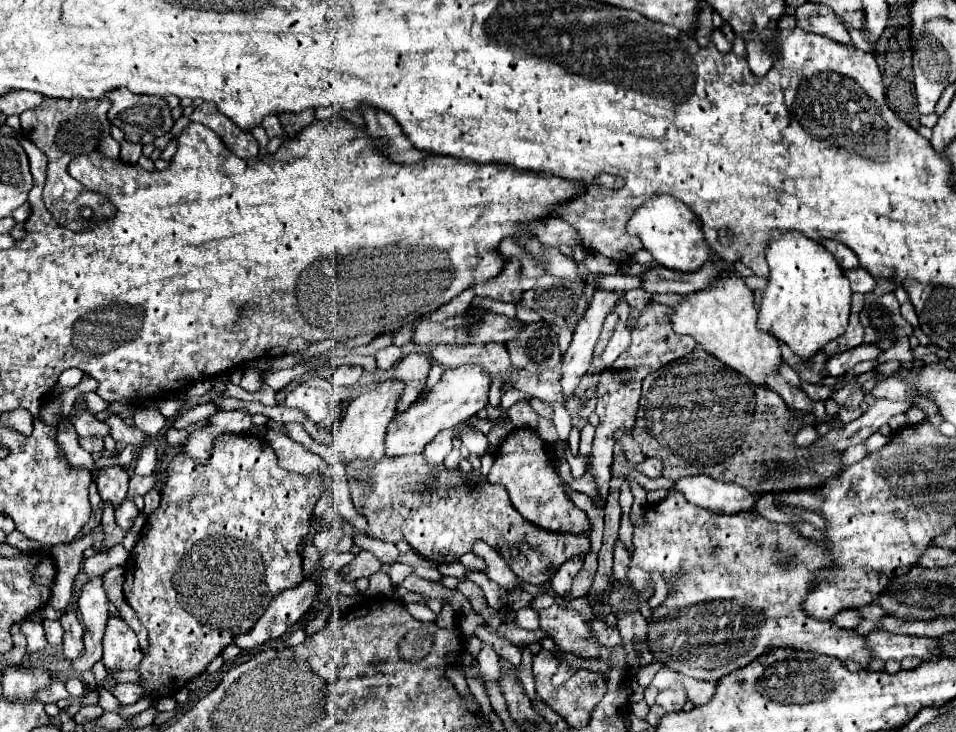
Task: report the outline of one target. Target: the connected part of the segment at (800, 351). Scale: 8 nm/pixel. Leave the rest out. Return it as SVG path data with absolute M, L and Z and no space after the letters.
M776 231L772 235L772 241L766 245L766 259L770 265L770 279L758 313L758 329L774 335L778 341L786 343L800 359L806 361L820 353L826 343L844 335L850 319L850 299L852 299L850 281L844 277L832 253L828 253L820 243L808 241L802 233L796 231L786 233Z

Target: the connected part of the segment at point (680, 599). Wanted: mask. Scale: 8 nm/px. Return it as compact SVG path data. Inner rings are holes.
M670 489L666 499L648 507L644 519L644 527L634 527L634 553L630 563L644 567L646 571L660 571L672 577L676 571L684 571L682 579L674 579L676 591L668 595L662 607L652 611L654 621L648 625L648 643L660 665L700 681L720 681L774 647L792 647L838 657L852 671L868 669L872 655L864 645L864 635L840 629L832 621L814 619L802 609L804 597L820 579L820 571L832 567L830 555L812 539L806 539L790 525L770 523L756 513L728 515L692 505L674 489ZM712 541L718 543L716 553L712 549ZM778 553L792 557L792 565L780 565L776 559Z

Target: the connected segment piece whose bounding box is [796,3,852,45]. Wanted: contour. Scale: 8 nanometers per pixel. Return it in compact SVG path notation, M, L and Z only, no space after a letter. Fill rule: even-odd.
M804 3L802 7L796 9L796 21L798 21L798 27L804 29L806 33L826 35L826 37L832 37L832 41L838 41L842 45L852 45L846 27L838 17L832 19L832 9L826 5Z

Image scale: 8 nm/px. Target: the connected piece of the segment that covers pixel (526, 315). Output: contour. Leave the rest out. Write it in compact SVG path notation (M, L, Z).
M516 305L516 319L518 321L522 321L522 323L534 323L534 321L538 321L540 317L538 317L538 313L536 311L532 311L532 309L526 309L524 305Z

